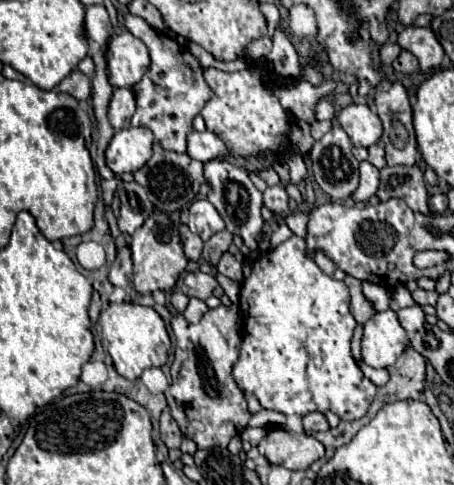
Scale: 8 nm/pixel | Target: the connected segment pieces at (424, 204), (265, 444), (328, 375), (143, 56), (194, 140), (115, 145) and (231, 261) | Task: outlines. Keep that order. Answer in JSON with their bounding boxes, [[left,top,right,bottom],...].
[[378,167,428,213],[258,429,324,469],[232,235,376,421],[106,31,150,87],[188,131,230,163],[106,127,154,173],[216,253,242,281]]

